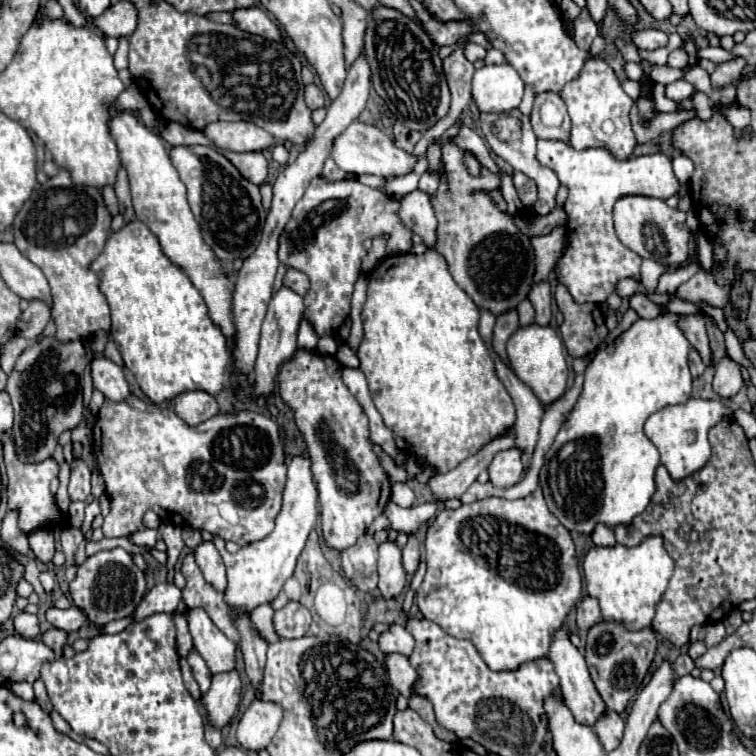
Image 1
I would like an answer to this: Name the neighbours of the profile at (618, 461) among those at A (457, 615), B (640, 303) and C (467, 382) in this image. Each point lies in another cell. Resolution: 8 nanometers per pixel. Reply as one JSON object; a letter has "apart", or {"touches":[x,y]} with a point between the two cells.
{"A":{"touches":[553,514]},"B":{"touches":[653,317]},"C":"apart"}

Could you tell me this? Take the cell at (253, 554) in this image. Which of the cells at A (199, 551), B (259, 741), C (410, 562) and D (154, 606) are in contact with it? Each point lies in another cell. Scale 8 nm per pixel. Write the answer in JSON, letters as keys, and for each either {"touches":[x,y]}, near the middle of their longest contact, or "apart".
{"A":{"touches":[223,563]},"B":"apart","C":"apart","D":"apart"}

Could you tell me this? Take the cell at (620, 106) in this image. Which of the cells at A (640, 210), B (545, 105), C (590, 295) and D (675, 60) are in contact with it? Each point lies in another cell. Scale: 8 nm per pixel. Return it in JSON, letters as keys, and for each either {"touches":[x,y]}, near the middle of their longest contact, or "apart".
{"A":"apart","B":{"touches":[568,115]},"C":{"touches":[599,147]},"D":"apart"}

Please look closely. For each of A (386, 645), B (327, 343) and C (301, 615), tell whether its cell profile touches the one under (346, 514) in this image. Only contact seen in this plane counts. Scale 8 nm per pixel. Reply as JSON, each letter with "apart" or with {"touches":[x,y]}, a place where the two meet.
{"A":"apart","B":{"touches":[324,355]},"C":"apart"}

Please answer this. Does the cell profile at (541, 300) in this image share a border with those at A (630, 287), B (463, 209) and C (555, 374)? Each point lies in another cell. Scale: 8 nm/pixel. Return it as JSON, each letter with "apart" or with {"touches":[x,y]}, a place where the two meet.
{"A":"apart","B":{"touches":[529,292]},"C":{"touches":[542,324]}}

